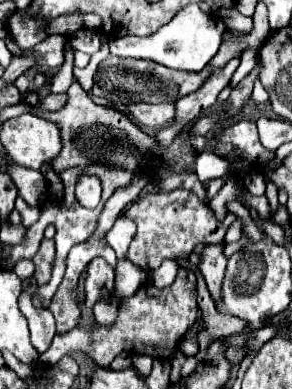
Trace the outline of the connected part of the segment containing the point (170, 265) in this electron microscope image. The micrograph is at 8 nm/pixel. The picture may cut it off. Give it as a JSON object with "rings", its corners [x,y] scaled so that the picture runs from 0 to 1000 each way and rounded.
{"rings":[[[565,666],[541,694],[514,699],[507,728],[545,738],[545,743],[565,743],[599,722],[606,692],[613,692],[613,676],[592,666]]]}

